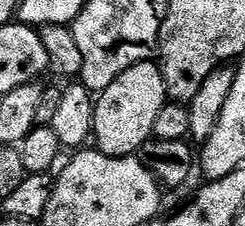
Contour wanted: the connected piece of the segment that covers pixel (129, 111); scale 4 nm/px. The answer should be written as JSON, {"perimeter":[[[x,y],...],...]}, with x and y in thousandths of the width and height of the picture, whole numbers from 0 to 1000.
{"perimeter":[[[629,265],[580,270],[478,332],[400,416],[388,447],[380,624],[404,673],[449,695],[527,695],[563,681],[633,606],[641,527],[690,460],[682,354]]]}

